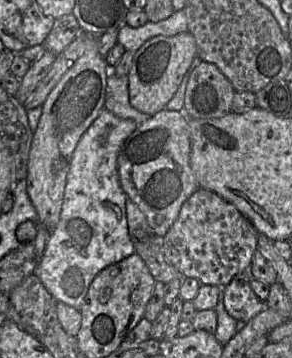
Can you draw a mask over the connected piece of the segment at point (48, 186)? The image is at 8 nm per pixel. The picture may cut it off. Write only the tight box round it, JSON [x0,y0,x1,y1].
[25,36,111,232]

